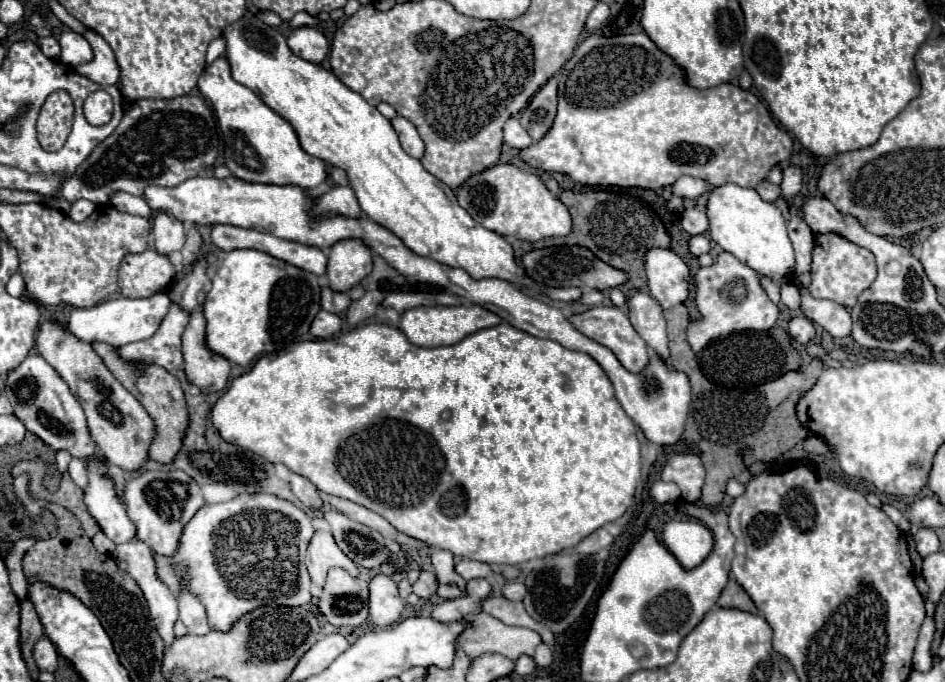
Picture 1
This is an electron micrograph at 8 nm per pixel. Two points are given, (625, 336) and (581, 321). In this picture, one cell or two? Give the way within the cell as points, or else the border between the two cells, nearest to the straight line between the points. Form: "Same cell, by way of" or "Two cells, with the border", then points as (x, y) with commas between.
Same cell, by way of (621, 331)

